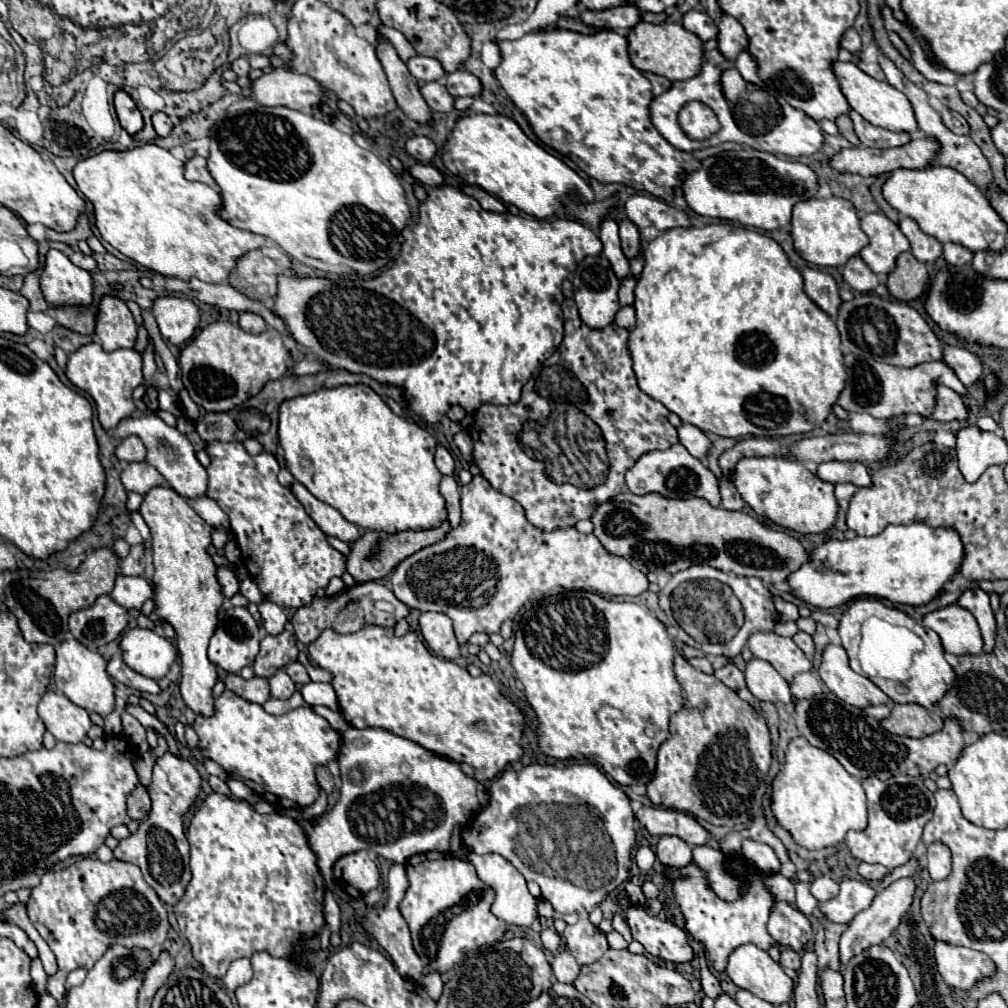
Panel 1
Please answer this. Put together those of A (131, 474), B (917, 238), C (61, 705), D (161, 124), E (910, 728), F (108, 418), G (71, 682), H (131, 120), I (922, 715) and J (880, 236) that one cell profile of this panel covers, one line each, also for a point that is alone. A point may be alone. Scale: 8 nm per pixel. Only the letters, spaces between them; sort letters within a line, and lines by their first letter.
A
B
C
D
E I
F
G
H
J

